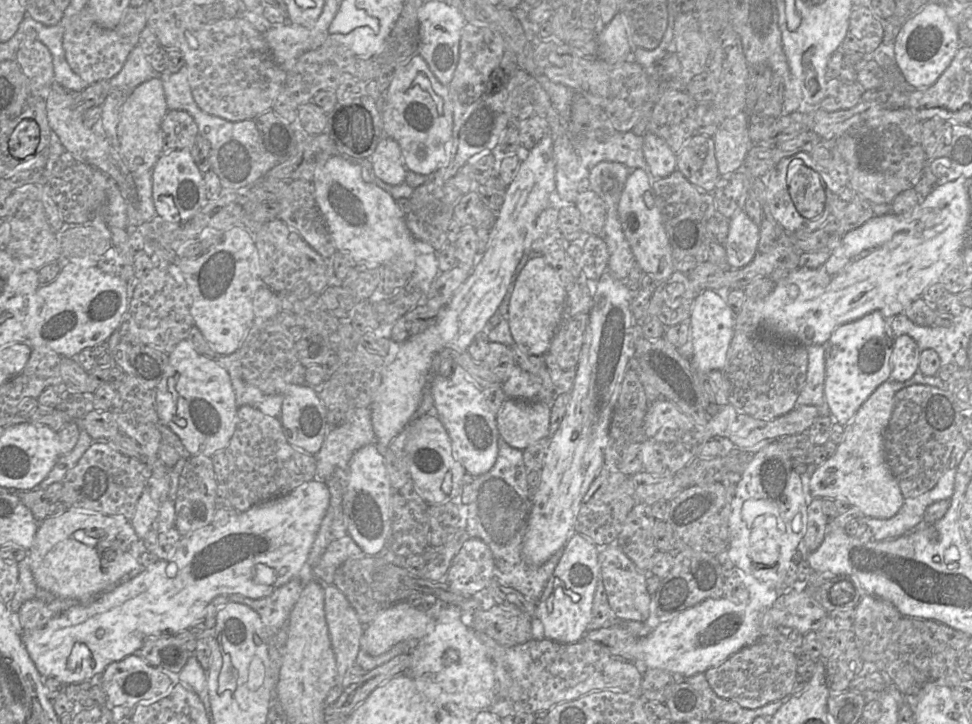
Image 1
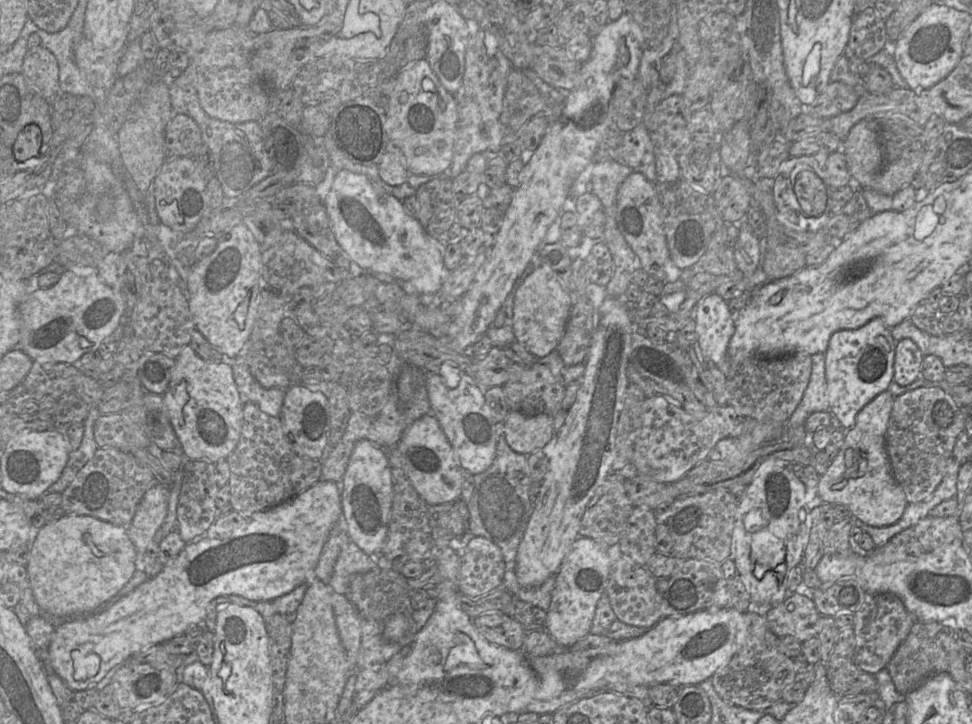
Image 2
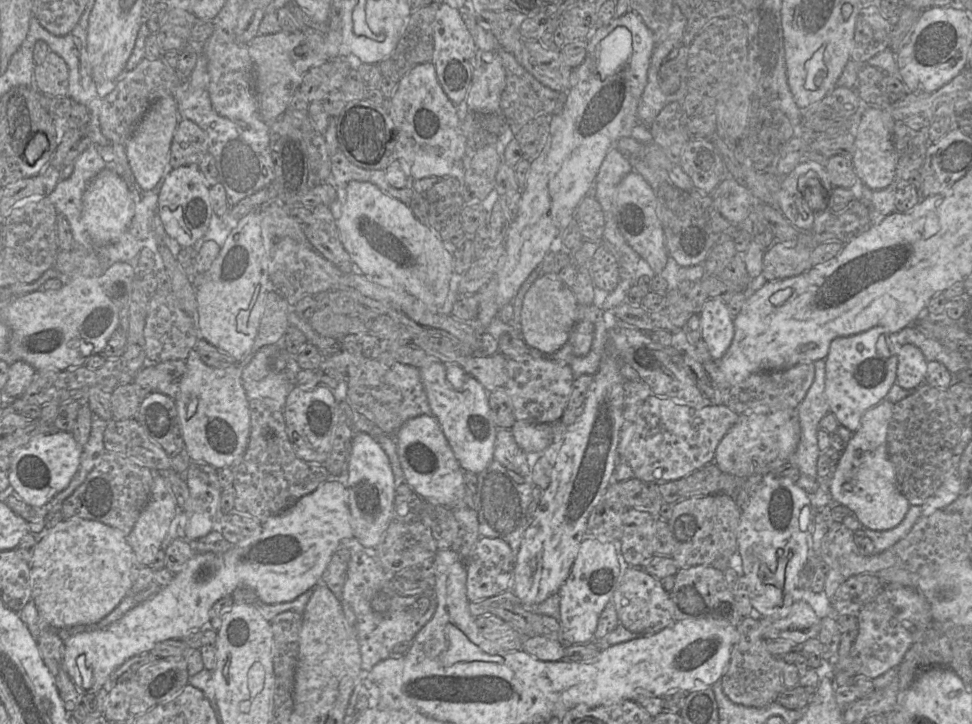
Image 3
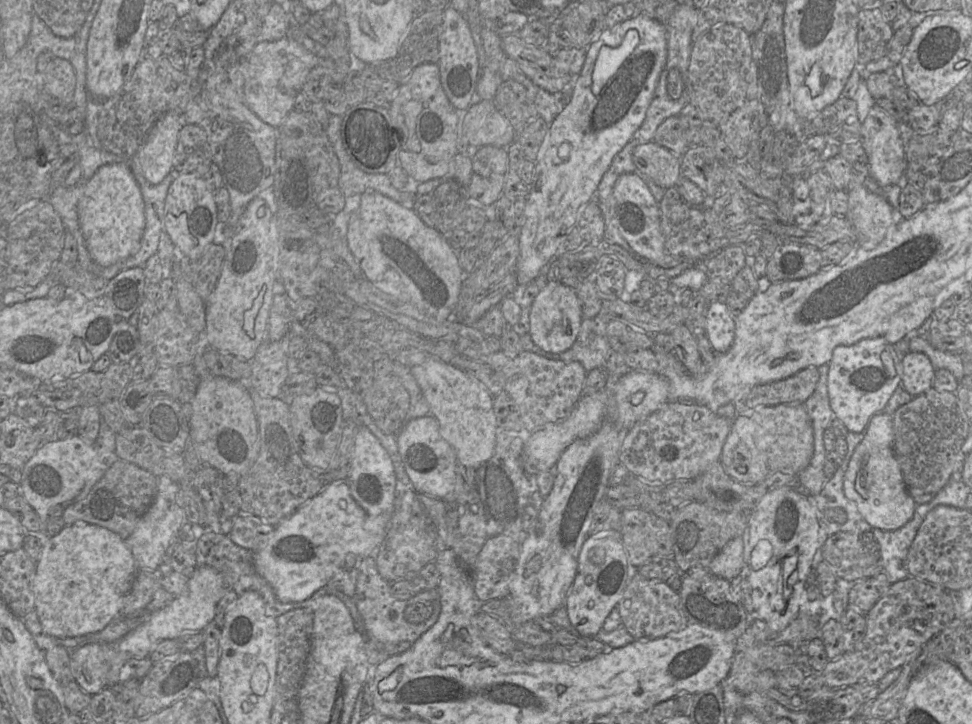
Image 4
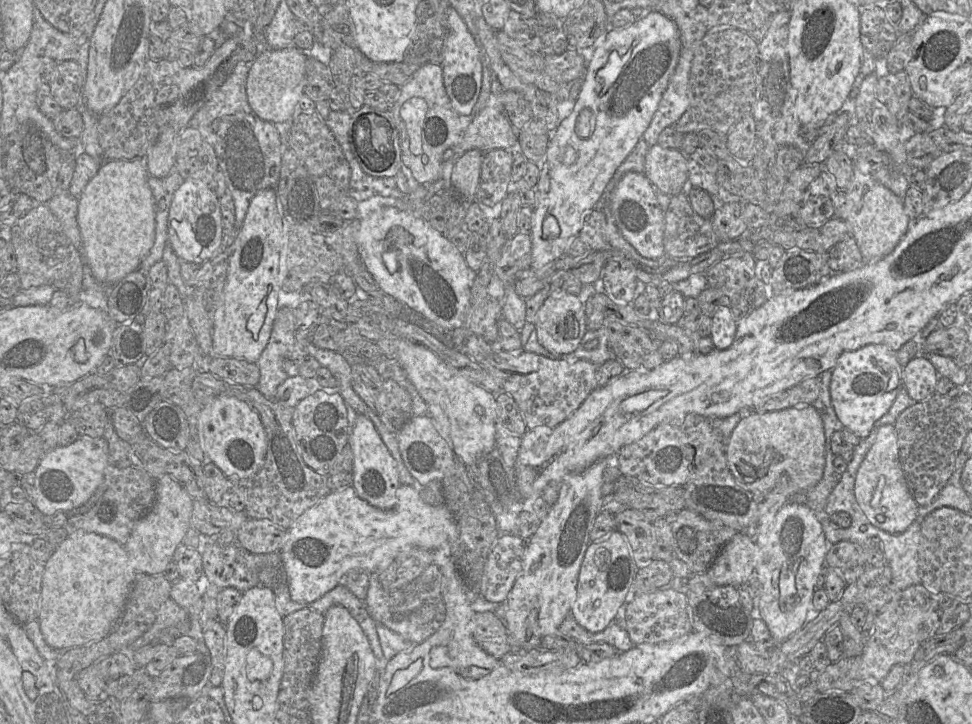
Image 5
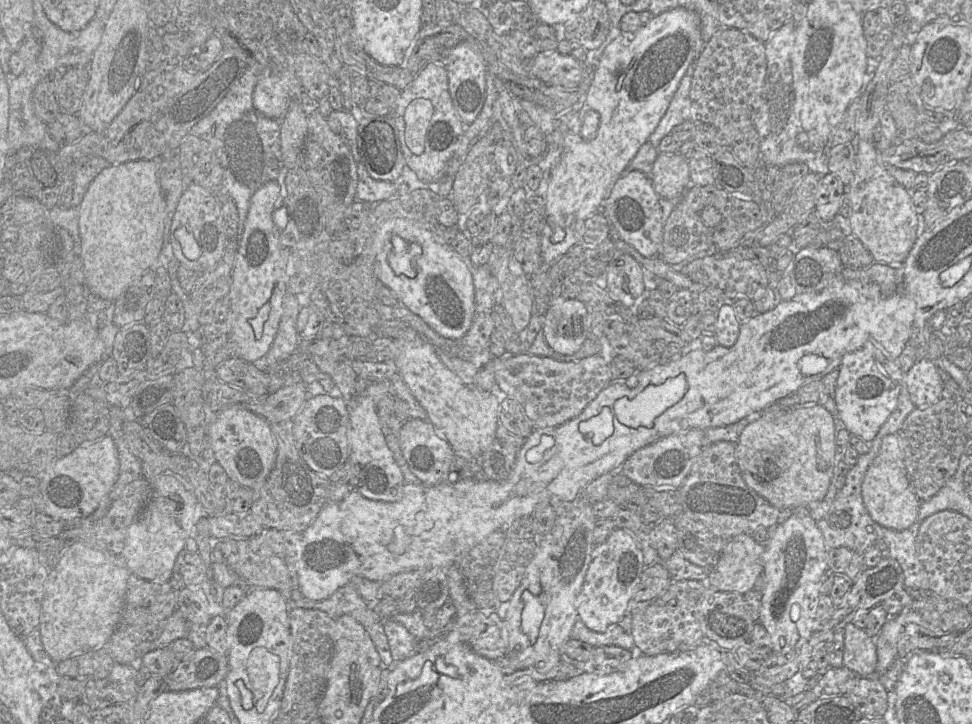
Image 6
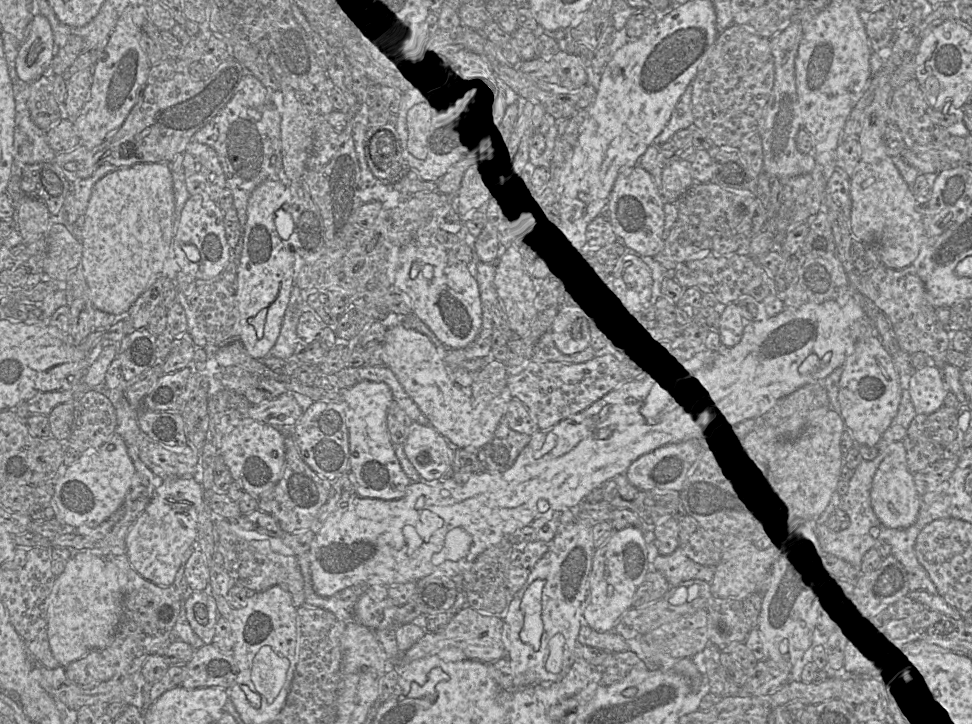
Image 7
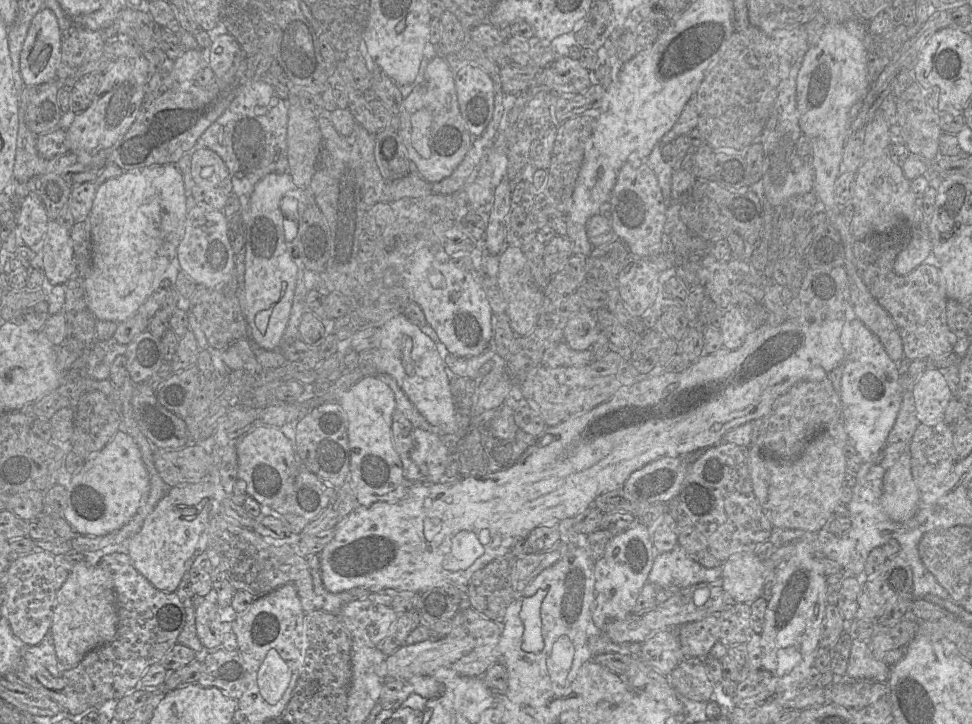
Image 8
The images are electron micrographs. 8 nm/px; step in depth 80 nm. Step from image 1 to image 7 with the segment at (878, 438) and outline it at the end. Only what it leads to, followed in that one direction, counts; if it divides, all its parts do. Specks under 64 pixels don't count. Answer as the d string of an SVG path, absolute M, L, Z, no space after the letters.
M902 441L892 443L888 453L880 463L872 482L871 504L883 525L894 529L912 526L919 515L921 498L917 492L914 479L907 465L906 449Z

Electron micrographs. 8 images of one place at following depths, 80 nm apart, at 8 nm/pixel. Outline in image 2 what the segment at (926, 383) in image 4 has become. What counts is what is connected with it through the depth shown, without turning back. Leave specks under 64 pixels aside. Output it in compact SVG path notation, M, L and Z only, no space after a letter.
M908 338L897 342L894 360L893 381L907 386L921 376L924 355L919 347Z

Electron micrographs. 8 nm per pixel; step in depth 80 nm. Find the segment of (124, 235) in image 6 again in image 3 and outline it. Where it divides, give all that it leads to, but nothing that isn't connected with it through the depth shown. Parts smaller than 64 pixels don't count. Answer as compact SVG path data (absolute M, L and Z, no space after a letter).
M105 169L88 184L82 206L82 218L95 244L110 244L128 229L134 216L134 201L126 182L114 171Z

